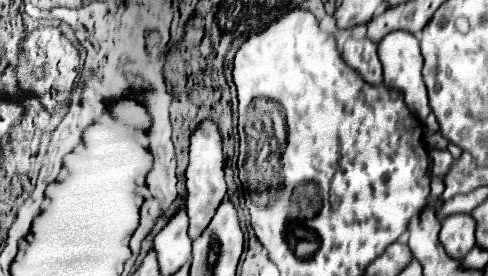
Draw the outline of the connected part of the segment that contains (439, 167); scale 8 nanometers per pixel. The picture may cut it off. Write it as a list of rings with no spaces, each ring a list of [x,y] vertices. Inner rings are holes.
[[[429,150],[429,158],[431,158],[431,176],[435,176],[435,178],[443,178],[447,172],[449,172],[449,168],[451,168],[451,164],[453,164],[453,158],[451,158],[451,154],[447,152],[447,150],[443,150],[443,152],[439,152],[439,150]]]

